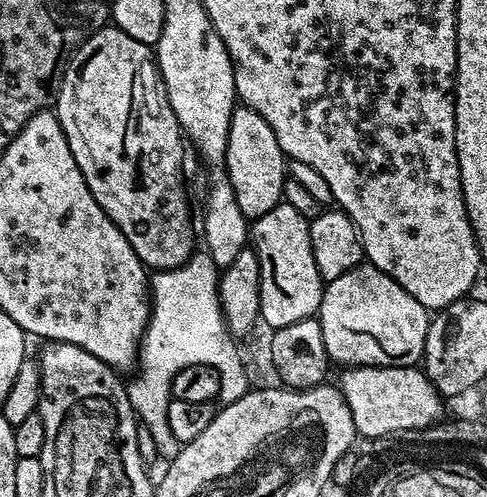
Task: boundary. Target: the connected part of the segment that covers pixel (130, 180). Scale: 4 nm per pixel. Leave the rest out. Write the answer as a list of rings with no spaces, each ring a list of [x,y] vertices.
[[[105,26],[103,28],[99,28],[97,32],[93,32],[91,34],[85,35],[83,44],[80,45],[79,48],[75,49],[71,53],[70,59],[67,61],[66,67],[60,77],[60,90],[56,93],[56,102],[54,105],[54,111],[56,117],[58,118],[58,122],[62,126],[62,130],[66,134],[66,142],[70,142],[70,154],[74,154],[74,162],[78,162],[78,166],[82,170],[82,178],[86,178],[86,186],[90,186],[90,194],[94,194],[94,198],[98,202],[98,206],[102,206],[105,214],[111,221],[114,222],[116,226],[120,230],[122,230],[122,234],[126,236],[126,240],[130,242],[130,246],[133,247],[134,252],[138,254],[139,260],[145,264],[145,267],[149,269],[160,271],[162,269],[174,269],[178,266],[185,263],[185,261],[189,260],[193,255],[195,246],[194,246],[194,234],[192,232],[192,222],[190,220],[190,212],[188,210],[188,204],[184,201],[184,192],[180,189],[180,167],[184,164],[184,144],[186,148],[186,140],[182,135],[182,129],[180,127],[180,123],[178,122],[178,118],[174,114],[174,110],[170,106],[170,102],[168,101],[168,95],[166,94],[166,86],[164,85],[164,79],[160,77],[160,68],[156,64],[156,53],[153,51],[149,45],[143,44],[142,42],[138,42],[138,38],[130,38],[130,34],[126,34],[121,30],[121,28],[115,26]]]

